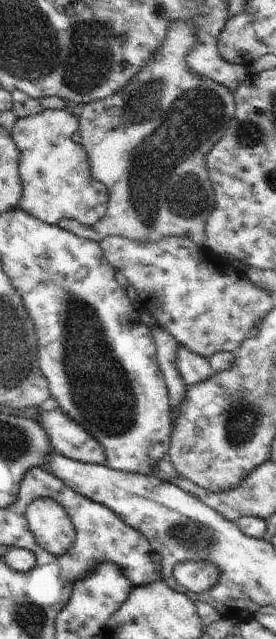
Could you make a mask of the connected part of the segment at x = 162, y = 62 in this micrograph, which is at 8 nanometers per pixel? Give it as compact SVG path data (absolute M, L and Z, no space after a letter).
M176 19L168 25L168 33L166 33L166 39L164 39L164 45L152 55L152 59L146 63L144 71L140 71L136 77L132 77L118 93L110 95L110 97L102 99L101 101L92 101L92 103L86 103L80 106L80 117L78 130L80 133L86 133L88 127L90 131L94 129L94 133L90 137L106 137L106 135L124 135L124 137L114 137L116 139L116 145L118 149L122 149L122 157L108 157L106 161L106 151L112 151L112 149L104 149L104 147L90 147L90 175L92 179L96 179L102 185L108 189L108 204L106 214L98 223L94 223L92 227L90 225L82 225L78 221L72 219L64 219L58 223L58 226L69 233L75 234L77 237L85 238L94 242L100 242L104 237L124 237L124 239L130 239L130 241L148 241L148 243L154 243L154 241L160 241L164 237L177 236L186 237L192 239L193 243L198 248L206 248L206 223L208 223L208 217L212 215L214 209L215 192L210 182L210 175L207 169L207 157L212 150L212 147L224 137L226 129L228 129L228 123L232 121L234 117L234 109L236 109L236 103L234 103L234 92L230 91L228 87L216 83L216 81L210 81L210 79L202 79L202 77L196 77L196 73L192 73L192 69L188 69L188 63L186 63L186 55L190 53L190 49L196 45L198 41L198 35L196 35L196 25L192 25L192 21L182 21L182 19Z

